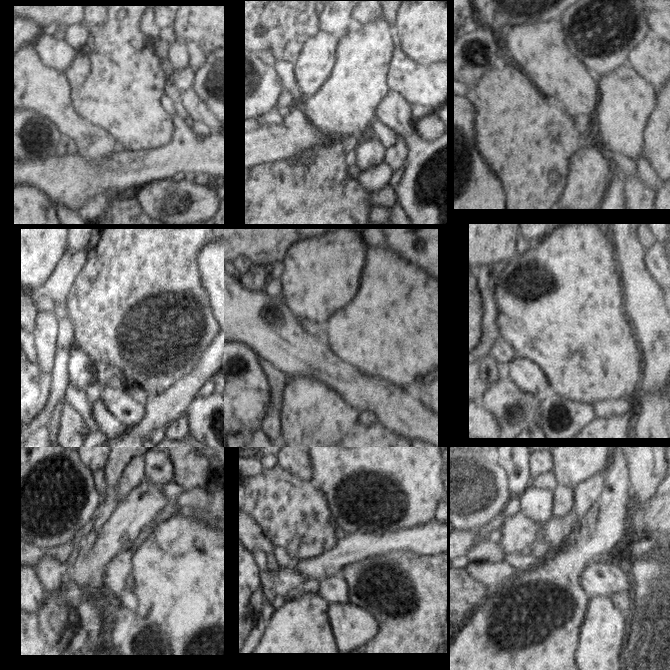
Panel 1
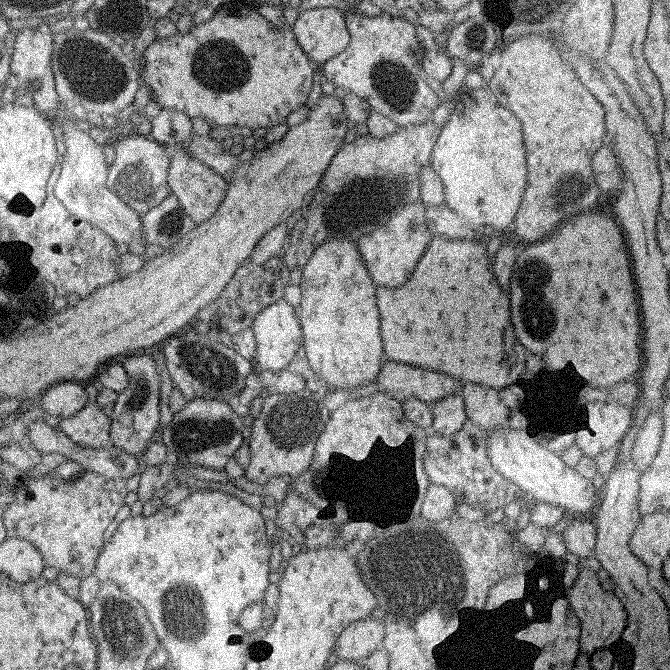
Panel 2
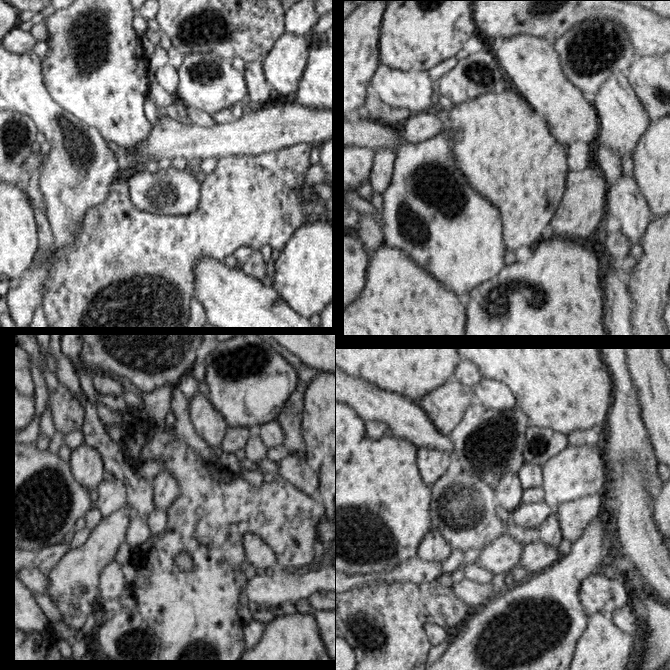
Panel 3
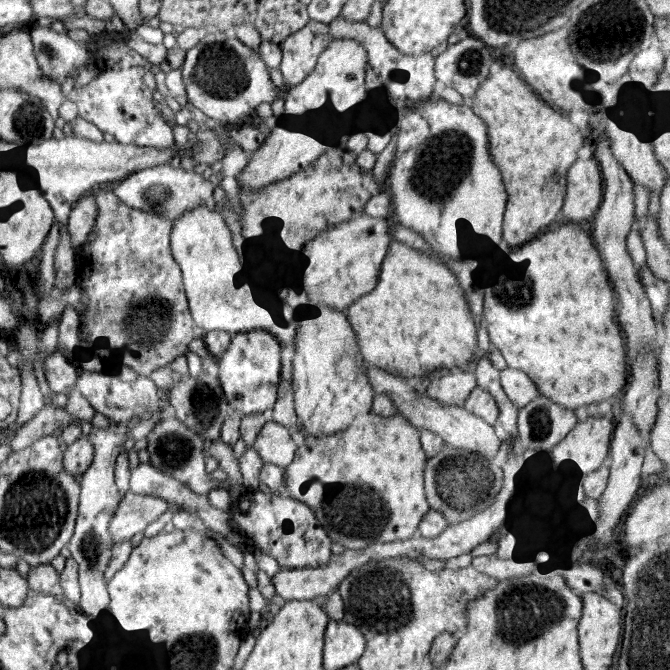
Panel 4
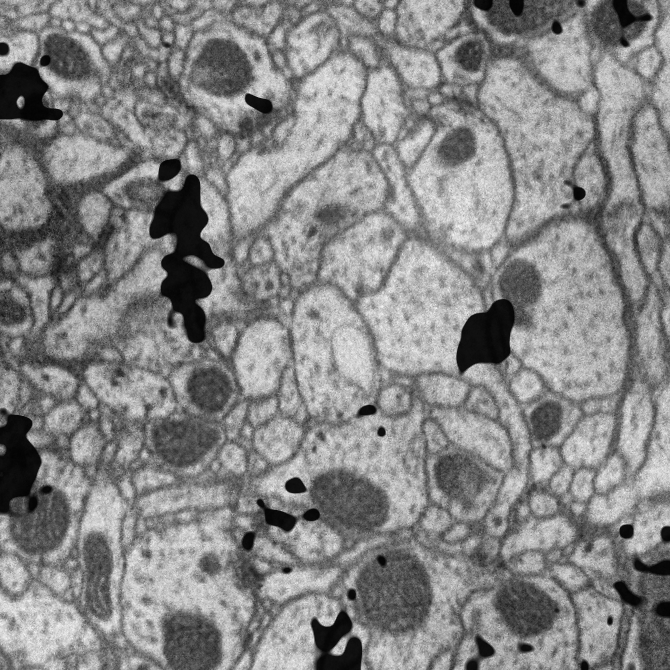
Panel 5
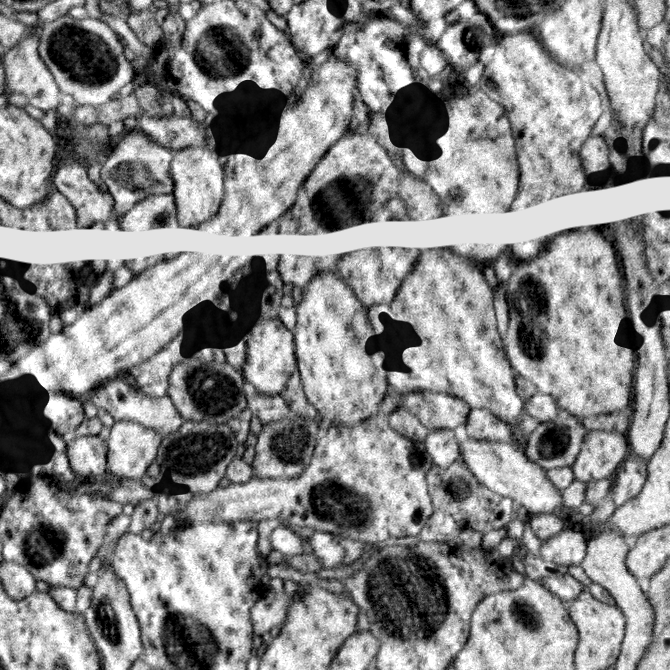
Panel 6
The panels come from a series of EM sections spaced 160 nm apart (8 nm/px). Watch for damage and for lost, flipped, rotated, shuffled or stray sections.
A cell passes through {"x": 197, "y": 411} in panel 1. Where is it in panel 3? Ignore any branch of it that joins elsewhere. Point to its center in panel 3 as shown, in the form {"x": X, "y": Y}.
{"x": 210, "y": 425}

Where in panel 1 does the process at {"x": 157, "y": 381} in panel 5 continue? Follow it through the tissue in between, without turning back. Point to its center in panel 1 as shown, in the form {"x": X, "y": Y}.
{"x": 125, "y": 408}

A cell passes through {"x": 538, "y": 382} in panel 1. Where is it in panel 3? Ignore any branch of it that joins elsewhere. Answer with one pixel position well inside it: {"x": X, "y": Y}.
{"x": 492, "y": 394}

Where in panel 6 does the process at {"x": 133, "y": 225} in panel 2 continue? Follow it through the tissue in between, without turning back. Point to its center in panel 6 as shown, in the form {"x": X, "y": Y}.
{"x": 94, "y": 206}

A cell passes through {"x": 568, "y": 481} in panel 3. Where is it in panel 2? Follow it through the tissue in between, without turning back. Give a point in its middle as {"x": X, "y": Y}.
{"x": 601, "y": 426}

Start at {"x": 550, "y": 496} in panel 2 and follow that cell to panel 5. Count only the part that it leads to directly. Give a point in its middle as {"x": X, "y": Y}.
{"x": 478, "y": 435}

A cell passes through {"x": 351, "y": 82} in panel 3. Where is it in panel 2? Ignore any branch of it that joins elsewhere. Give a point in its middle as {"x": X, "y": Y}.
{"x": 136, "y": 312}

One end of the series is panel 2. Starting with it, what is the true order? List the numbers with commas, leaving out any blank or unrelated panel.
2, 6, 5, 4, 1, 3

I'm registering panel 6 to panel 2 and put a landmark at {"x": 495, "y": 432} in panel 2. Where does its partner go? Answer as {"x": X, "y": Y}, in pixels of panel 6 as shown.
{"x": 497, "y": 454}

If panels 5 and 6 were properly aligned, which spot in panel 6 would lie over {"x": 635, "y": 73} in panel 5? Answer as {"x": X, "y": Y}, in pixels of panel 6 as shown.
{"x": 634, "y": 59}

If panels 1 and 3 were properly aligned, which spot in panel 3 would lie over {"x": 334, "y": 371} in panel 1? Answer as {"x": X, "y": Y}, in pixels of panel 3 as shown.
{"x": 344, "y": 380}

